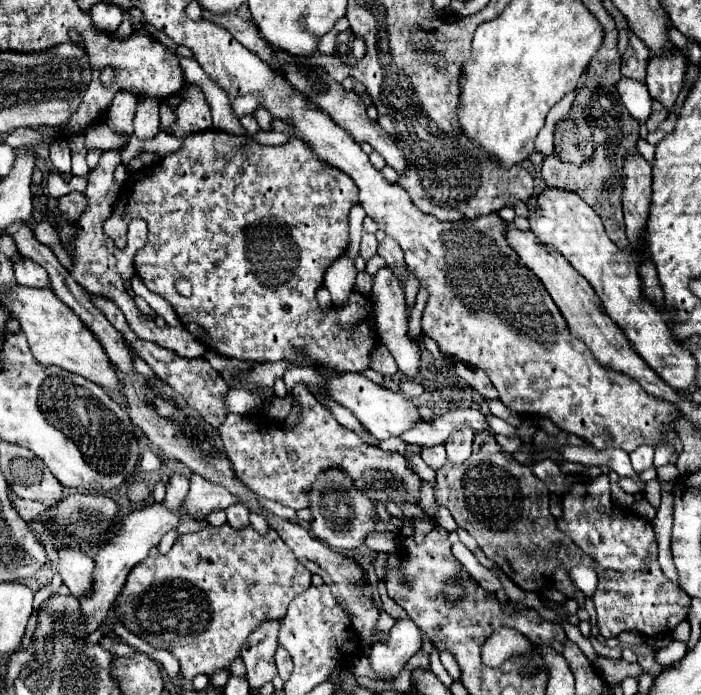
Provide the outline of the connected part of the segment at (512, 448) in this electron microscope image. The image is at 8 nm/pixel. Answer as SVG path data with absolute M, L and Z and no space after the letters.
M496 436L496 442L508 452L508 454L514 454L518 452L520 448L520 438L508 438L508 436Z

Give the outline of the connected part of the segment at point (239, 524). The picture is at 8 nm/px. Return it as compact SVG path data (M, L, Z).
M228 506L226 516L228 524L234 528L244 528L244 524L248 524L248 506Z

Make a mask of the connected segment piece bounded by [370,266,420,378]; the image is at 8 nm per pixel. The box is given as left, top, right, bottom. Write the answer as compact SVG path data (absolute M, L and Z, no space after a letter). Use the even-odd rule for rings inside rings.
M388 266L380 268L378 274L374 276L374 286L372 286L372 302L374 302L374 318L376 318L376 328L382 344L390 350L390 354L396 358L396 364L404 376L412 378L418 370L418 360L420 360L420 348L418 342L408 338L408 316L406 316L406 304L404 304L404 290L400 282L392 276L392 270Z

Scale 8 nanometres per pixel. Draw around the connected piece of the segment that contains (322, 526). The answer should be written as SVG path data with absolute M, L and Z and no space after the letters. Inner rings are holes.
M336 470L324 472L324 476L316 480L316 484L312 484L310 510L312 510L312 520L310 520L312 534L320 540L330 540L330 544L334 542L334 546L346 550L362 546L366 534L374 532L372 520L374 518L378 520L374 504L354 488L352 480L348 480L344 472L336 472Z

